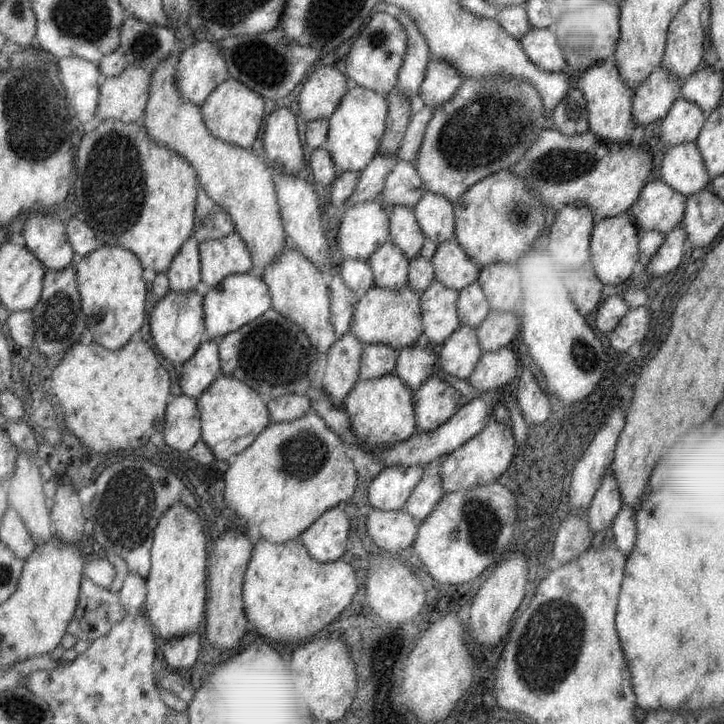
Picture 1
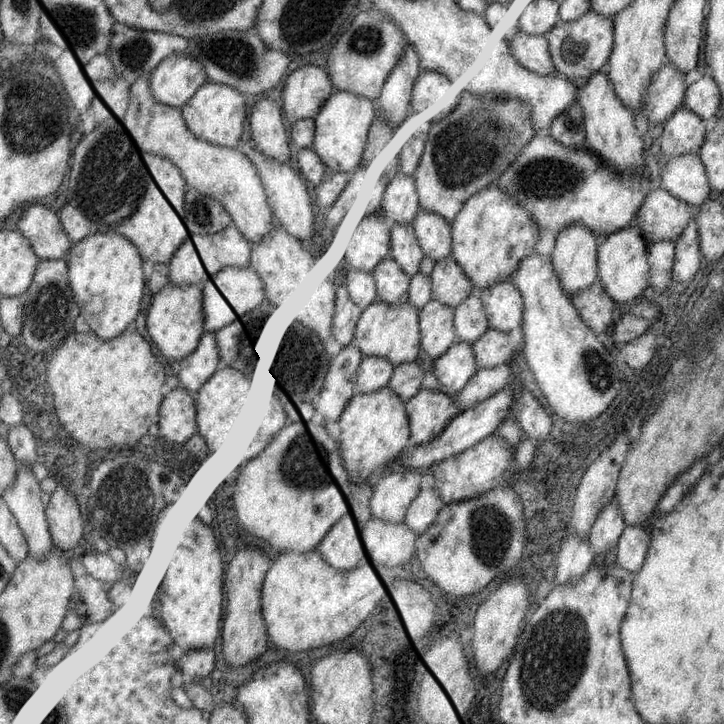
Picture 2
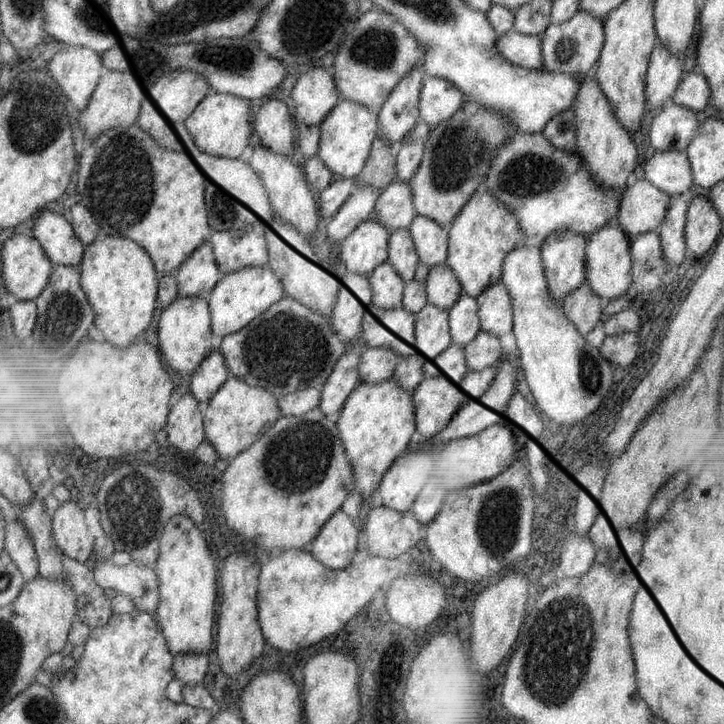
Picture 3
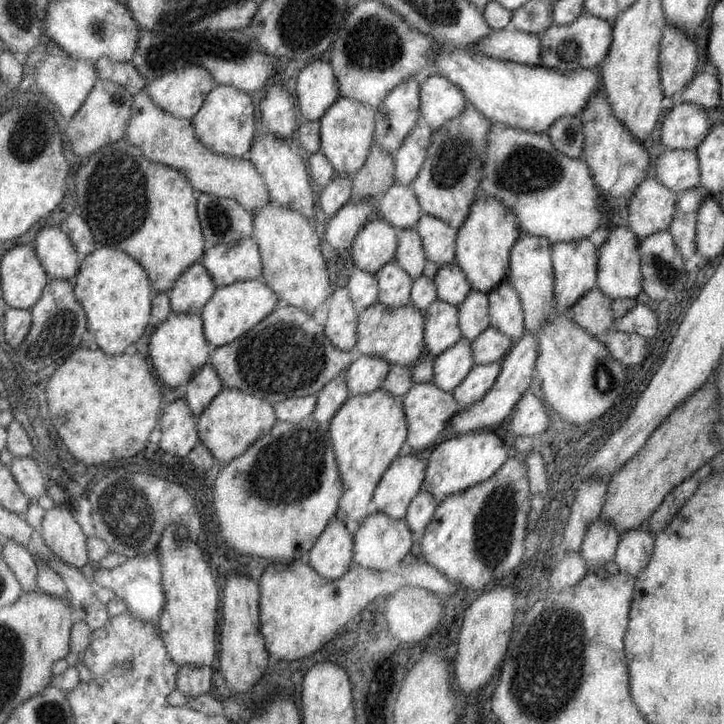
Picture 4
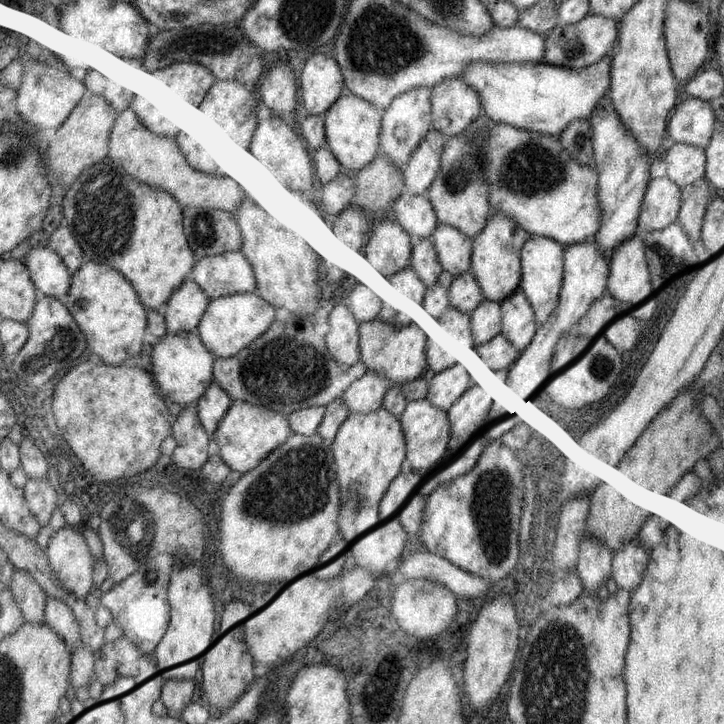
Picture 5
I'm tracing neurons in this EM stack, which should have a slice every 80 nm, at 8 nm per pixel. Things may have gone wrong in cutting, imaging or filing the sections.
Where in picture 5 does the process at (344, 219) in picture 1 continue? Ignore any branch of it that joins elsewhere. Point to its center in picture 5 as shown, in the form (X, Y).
(389, 250)

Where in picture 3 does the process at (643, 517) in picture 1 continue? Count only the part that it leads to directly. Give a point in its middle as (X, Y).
(711, 631)

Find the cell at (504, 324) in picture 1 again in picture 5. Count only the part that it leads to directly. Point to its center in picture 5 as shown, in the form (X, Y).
(498, 354)

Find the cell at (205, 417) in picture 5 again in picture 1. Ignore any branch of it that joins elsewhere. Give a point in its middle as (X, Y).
(194, 376)

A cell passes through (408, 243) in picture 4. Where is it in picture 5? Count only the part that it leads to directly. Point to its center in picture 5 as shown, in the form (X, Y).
(424, 261)

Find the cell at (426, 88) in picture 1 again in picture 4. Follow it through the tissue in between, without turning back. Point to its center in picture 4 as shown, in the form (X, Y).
(439, 101)

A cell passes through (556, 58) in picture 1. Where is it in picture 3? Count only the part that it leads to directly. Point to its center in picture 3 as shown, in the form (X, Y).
(522, 50)

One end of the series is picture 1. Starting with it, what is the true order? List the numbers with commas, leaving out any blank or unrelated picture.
1, 2, 3, 4, 5

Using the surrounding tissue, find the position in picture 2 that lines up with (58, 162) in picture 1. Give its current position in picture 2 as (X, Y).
(54, 151)

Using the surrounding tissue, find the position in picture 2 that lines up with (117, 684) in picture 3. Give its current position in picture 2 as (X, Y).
(126, 689)

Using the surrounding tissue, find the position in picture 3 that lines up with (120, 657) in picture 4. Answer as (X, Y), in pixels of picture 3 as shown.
(119, 654)

